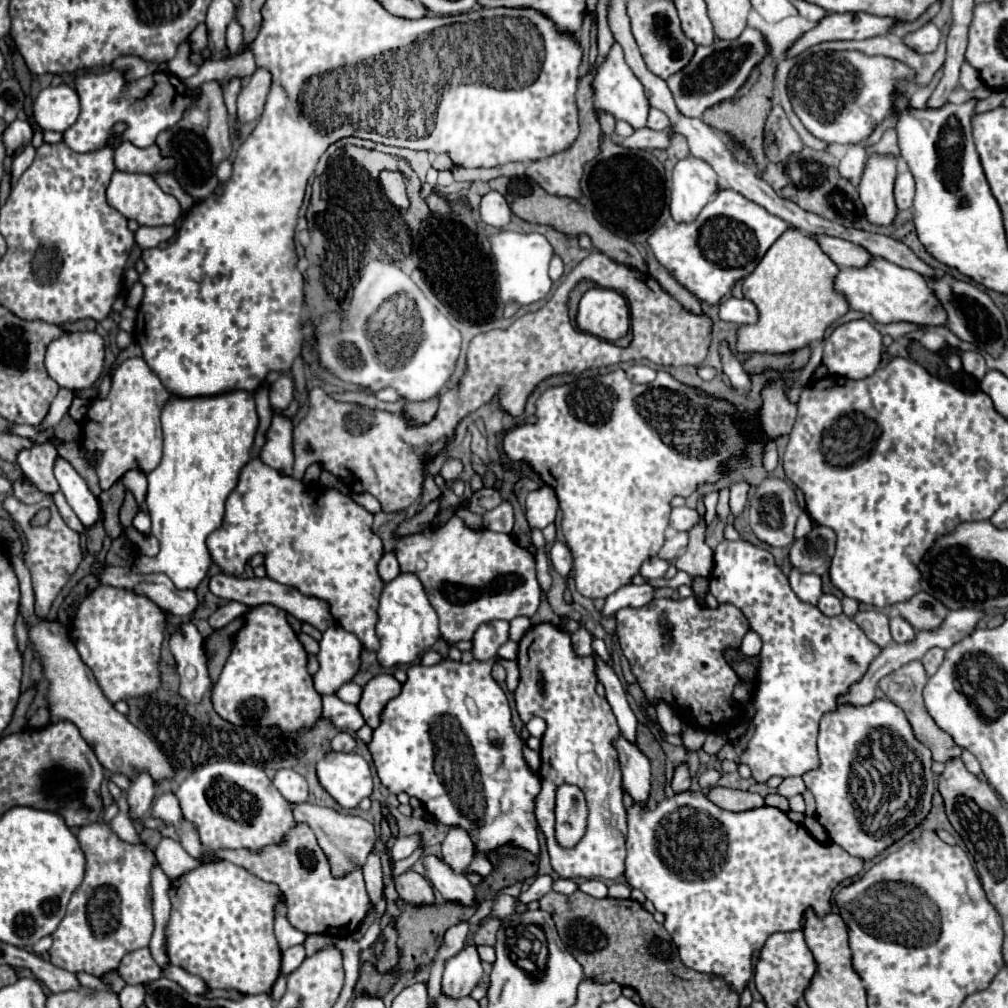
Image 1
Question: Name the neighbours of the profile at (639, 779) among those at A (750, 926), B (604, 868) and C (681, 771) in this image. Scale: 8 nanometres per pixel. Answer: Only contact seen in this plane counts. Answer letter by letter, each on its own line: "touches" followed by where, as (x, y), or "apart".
A: touches (634, 803)
B: touches (619, 763)
C: apart

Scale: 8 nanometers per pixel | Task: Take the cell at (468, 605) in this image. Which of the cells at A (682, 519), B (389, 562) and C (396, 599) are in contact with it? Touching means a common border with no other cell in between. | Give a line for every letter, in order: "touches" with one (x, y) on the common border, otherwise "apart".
A: apart
B: touches (397, 560)
C: touches (428, 598)

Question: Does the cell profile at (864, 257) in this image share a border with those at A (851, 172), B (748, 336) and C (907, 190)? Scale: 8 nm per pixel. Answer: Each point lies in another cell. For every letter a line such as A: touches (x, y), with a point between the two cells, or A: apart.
A: apart
B: touches (826, 252)
C: apart

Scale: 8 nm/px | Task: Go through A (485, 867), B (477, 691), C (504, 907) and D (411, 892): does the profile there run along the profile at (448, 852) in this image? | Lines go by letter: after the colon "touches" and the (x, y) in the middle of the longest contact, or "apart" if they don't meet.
A: touches (470, 862)
B: touches (468, 835)
C: apart
D: apart

